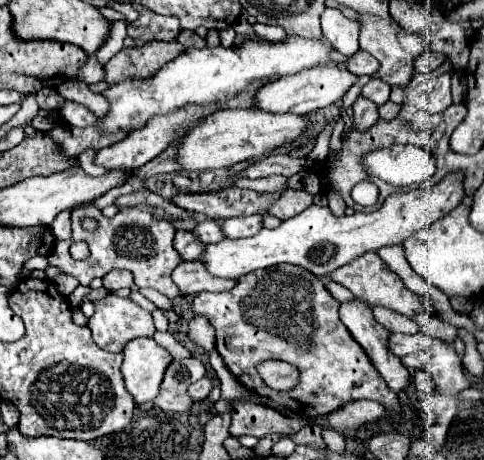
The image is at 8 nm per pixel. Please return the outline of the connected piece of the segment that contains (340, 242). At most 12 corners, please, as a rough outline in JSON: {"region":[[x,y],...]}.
{"region":[[450,173],[372,213],[310,205],[260,235],[208,243],[210,275],[292,263],[314,275],[404,243],[462,197]]}

